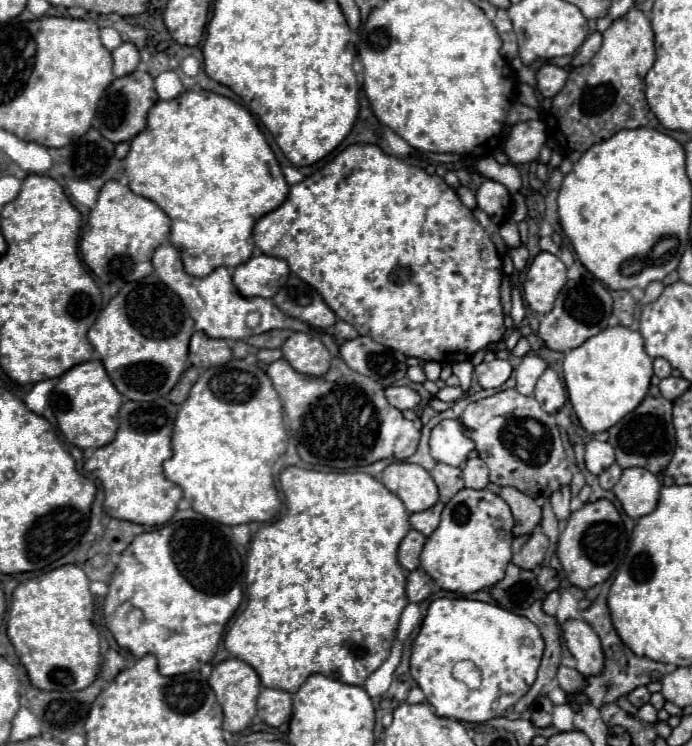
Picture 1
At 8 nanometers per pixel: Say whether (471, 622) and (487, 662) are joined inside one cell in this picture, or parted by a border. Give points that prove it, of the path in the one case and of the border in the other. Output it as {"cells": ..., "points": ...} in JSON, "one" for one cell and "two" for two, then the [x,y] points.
{"cells":"one","points":[[488,660]]}

